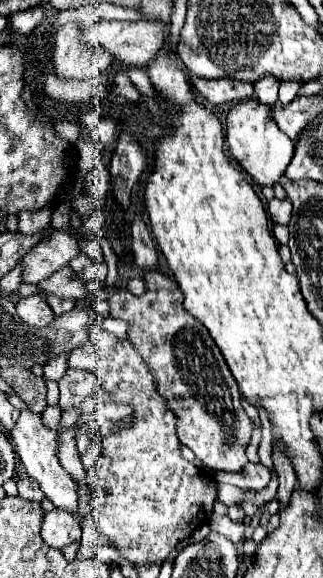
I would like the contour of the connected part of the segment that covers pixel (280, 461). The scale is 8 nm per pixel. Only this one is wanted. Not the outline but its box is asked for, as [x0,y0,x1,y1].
[272,454,296,508]

